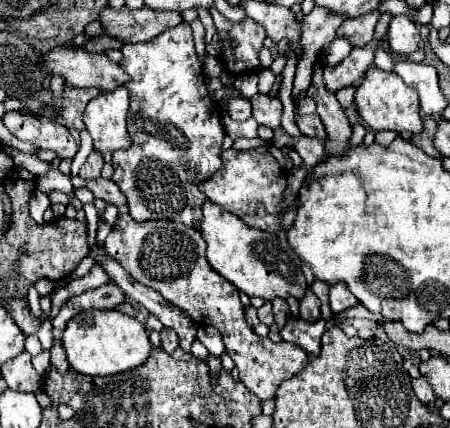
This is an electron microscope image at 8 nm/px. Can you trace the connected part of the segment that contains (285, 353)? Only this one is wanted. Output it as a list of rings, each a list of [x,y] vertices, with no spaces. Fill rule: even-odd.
[[[122,214],[116,228],[108,234],[104,250],[108,256],[118,260],[136,282],[160,292],[170,304],[184,310],[196,324],[214,326],[222,334],[226,352],[234,360],[242,384],[260,400],[274,398],[278,386],[306,366],[308,356],[302,348],[290,342],[274,344],[252,330],[244,318],[238,288],[210,268],[206,260],[206,242],[196,228],[172,220],[136,222],[130,214]]]

